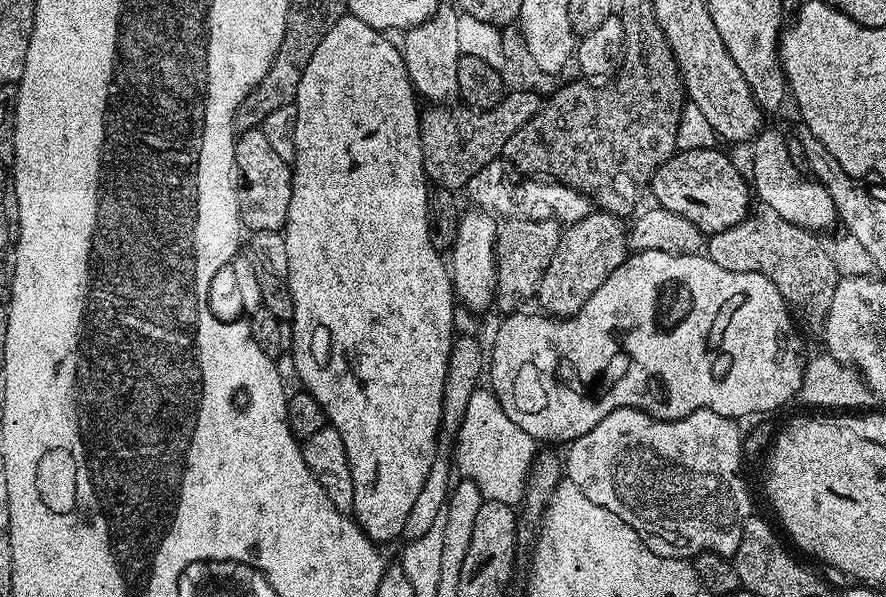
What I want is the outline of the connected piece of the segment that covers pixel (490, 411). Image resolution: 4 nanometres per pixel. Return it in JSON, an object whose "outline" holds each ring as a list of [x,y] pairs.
{"outline":[[[488,388],[476,389],[470,396],[454,440],[454,464],[461,472],[459,475],[476,483],[485,500],[506,502],[515,507],[523,501],[528,475],[537,454],[536,441],[517,423],[510,421],[495,392]]]}

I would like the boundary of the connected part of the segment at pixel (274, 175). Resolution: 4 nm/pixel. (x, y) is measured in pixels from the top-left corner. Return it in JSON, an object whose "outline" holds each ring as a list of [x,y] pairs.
{"outline":[[[251,128],[237,135],[234,158],[240,185],[238,210],[241,225],[249,233],[262,230],[281,231],[288,220],[292,193],[292,169],[289,161],[278,158],[278,153],[270,147],[266,134],[260,128]]]}

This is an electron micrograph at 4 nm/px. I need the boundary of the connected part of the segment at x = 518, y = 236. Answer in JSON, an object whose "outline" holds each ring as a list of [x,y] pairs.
{"outline":[[[508,218],[499,225],[497,234],[496,234],[496,299],[494,301],[495,307],[498,309],[501,308],[501,313],[511,314],[521,306],[527,305],[524,304],[527,300],[531,301],[536,295],[536,288],[542,282],[542,274],[546,274],[546,266],[550,266],[550,258],[554,258],[554,250],[558,250],[558,238],[560,237],[562,228],[557,221],[550,220],[518,220],[515,218]]]}

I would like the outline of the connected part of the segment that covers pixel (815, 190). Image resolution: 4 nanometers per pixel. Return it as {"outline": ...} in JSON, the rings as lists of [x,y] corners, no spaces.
{"outline":[[[767,128],[761,129],[756,134],[750,146],[752,147],[752,176],[750,172],[750,180],[755,197],[765,207],[781,215],[784,221],[793,222],[794,225],[798,225],[800,228],[805,228],[808,231],[823,232],[822,230],[830,227],[832,223],[835,225],[838,220],[836,207],[834,206],[832,197],[827,193],[826,188],[802,175],[797,170],[794,162],[790,159],[787,137],[783,137],[781,132],[774,128]]]}

